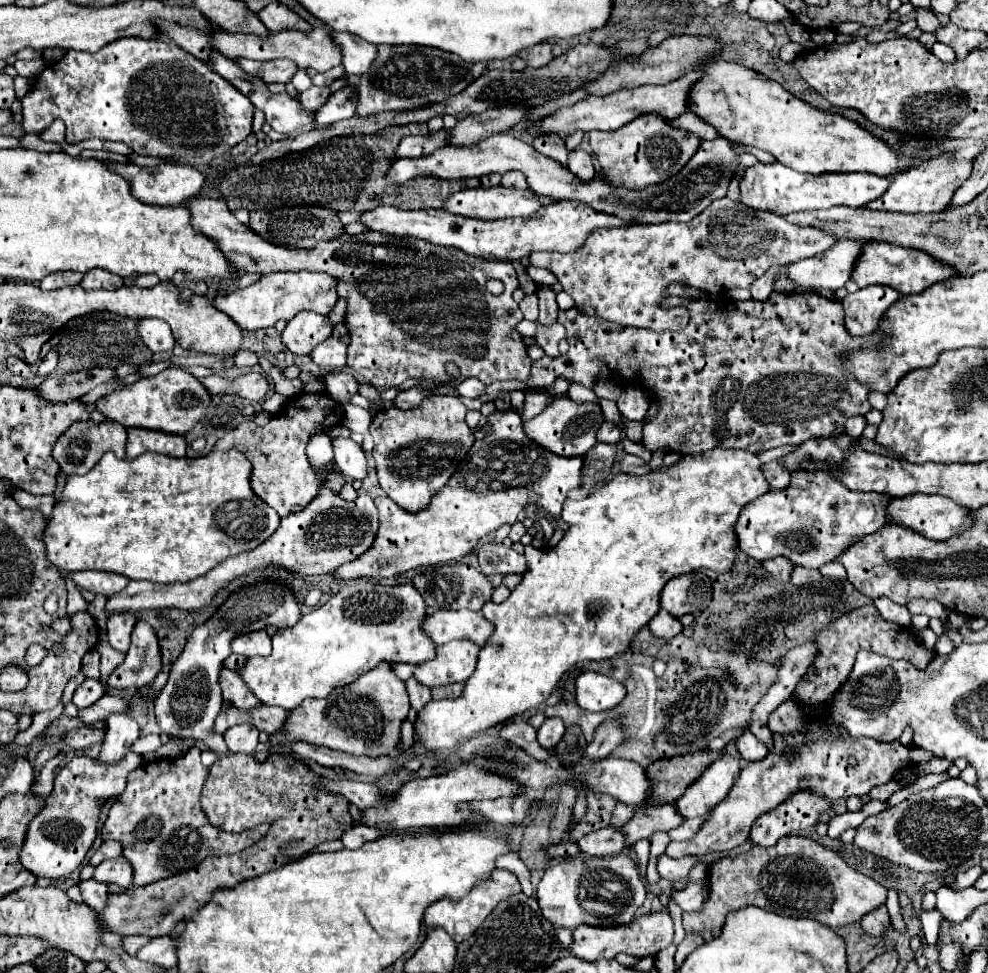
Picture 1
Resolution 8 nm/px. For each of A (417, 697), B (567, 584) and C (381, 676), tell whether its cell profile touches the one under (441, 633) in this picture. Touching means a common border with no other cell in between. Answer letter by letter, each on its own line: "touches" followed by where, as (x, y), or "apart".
A: apart
B: touches (491, 623)
C: apart

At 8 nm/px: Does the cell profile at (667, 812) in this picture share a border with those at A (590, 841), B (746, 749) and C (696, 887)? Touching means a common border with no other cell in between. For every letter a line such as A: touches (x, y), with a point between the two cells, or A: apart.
A: touches (625, 837)
B: apart
C: apart

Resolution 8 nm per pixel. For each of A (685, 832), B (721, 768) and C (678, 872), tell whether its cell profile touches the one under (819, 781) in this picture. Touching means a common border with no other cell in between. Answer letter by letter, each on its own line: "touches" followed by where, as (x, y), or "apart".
A: touches (691, 836)
B: touches (729, 790)
C: touches (680, 857)

